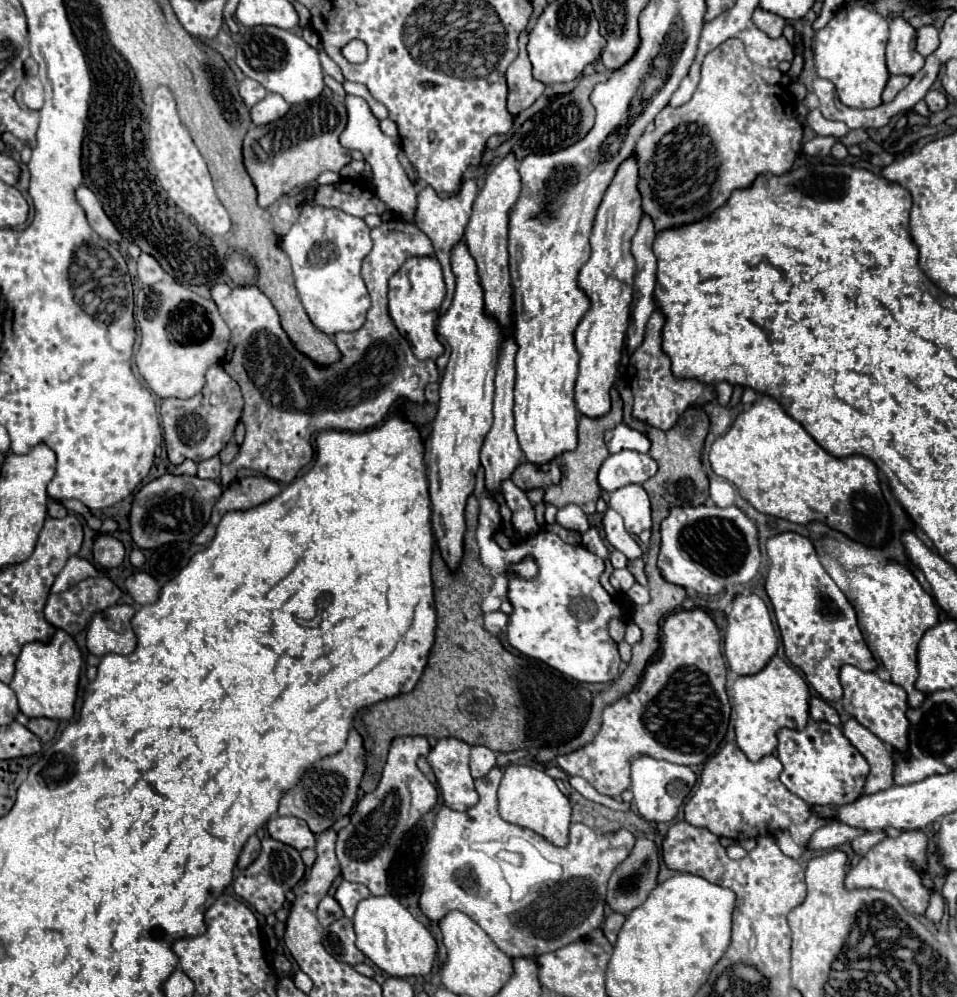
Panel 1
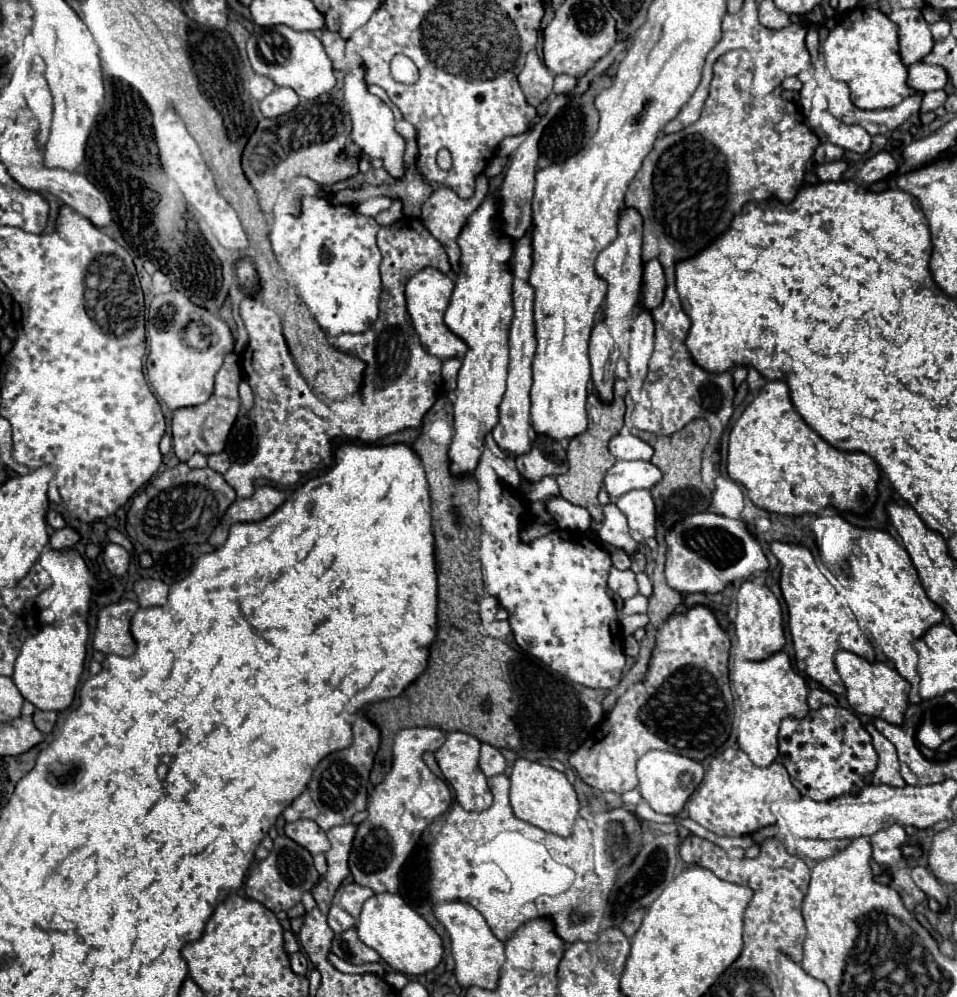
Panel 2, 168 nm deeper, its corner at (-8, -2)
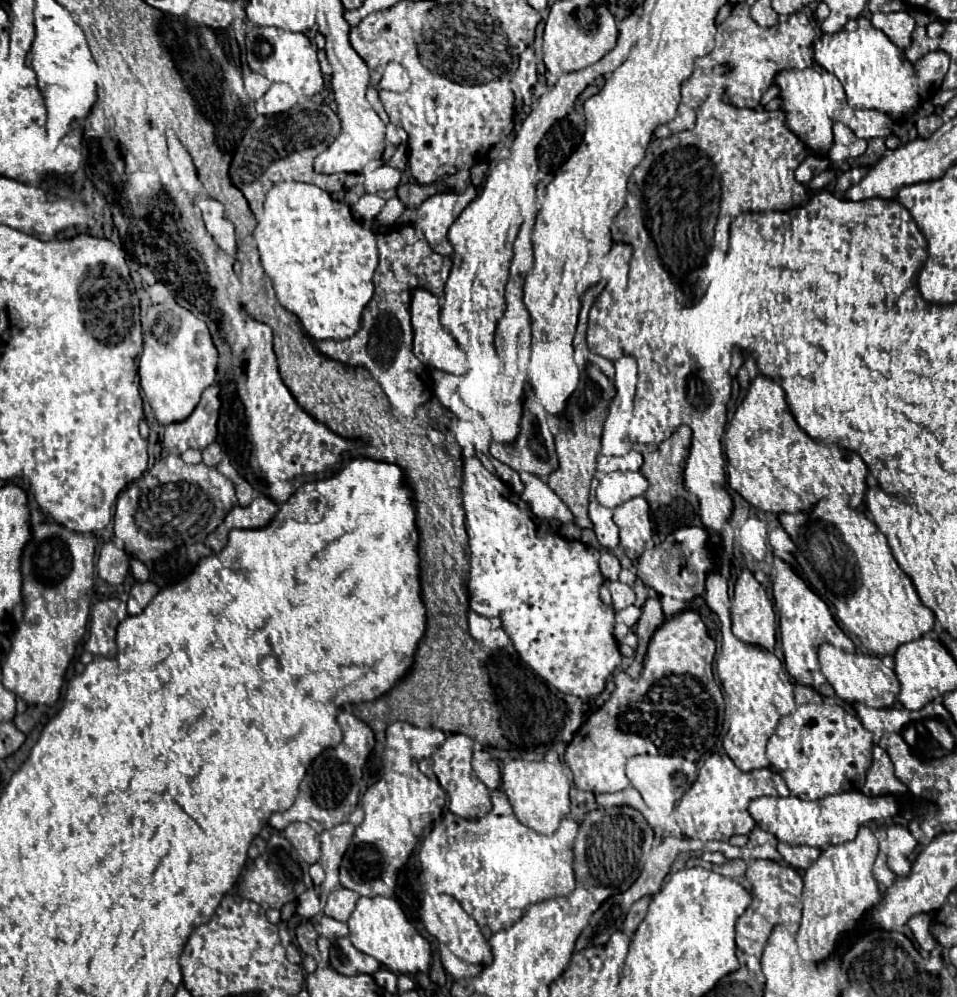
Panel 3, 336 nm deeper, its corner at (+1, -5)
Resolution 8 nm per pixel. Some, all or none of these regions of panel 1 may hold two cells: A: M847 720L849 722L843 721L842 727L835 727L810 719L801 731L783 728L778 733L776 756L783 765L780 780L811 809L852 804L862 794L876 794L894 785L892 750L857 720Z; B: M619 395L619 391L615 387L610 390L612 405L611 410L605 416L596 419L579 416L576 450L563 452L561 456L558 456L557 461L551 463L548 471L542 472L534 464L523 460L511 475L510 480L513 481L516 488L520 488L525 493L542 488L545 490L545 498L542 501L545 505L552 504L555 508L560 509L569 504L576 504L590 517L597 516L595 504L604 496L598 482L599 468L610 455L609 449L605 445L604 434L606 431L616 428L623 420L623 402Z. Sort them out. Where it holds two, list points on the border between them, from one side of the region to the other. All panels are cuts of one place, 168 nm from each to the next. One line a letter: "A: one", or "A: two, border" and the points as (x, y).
A: two, border (842, 727), (841, 731), (844, 737), (867, 762), (869, 768), (862, 786), (862, 793)
B: two, border (557, 461), (561, 472), (560, 479), (545, 490)

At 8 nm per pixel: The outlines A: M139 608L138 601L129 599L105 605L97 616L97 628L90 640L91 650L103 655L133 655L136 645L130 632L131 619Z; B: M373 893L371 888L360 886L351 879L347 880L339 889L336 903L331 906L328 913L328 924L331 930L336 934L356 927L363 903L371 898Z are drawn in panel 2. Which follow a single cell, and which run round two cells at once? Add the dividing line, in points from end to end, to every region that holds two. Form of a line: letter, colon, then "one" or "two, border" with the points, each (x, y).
A: one
B: two, border (336, 903), (347, 912), (357, 919)

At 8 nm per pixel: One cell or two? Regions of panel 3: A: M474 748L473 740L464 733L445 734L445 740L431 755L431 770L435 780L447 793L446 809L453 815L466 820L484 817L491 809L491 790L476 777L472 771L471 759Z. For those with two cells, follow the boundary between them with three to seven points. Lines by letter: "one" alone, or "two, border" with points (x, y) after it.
A: one

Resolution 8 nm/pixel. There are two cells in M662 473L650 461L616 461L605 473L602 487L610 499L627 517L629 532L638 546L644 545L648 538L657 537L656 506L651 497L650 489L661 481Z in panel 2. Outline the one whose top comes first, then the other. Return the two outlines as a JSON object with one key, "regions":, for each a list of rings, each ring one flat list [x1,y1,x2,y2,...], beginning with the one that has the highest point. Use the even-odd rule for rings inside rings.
{"regions":[[[619,460,605,473,602,487,614,500,630,490,650,490,661,478,661,470,650,461]],[[630,490,630,492,623,494,623,496,619,496,619,498,612,500,612,502,623,512,624,517,627,517,629,532,638,546,644,545,648,538,653,536,657,537,656,506,651,497,650,490]]]}

